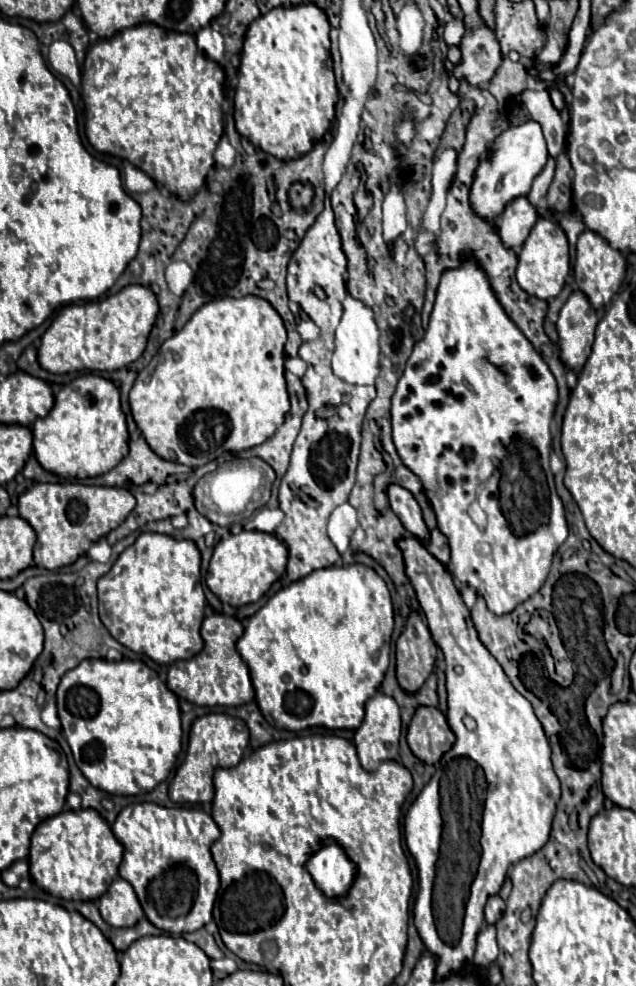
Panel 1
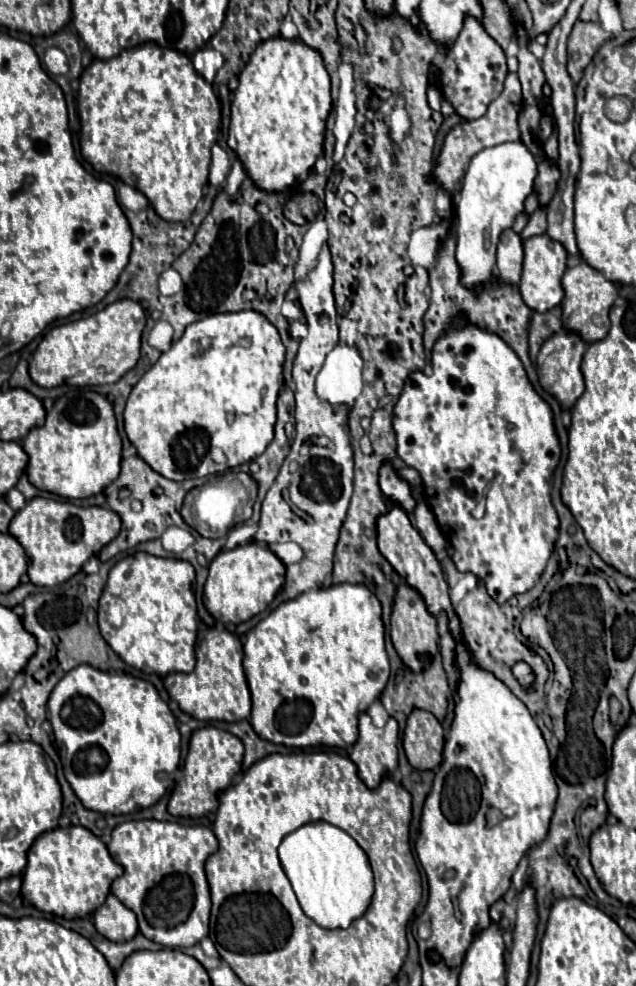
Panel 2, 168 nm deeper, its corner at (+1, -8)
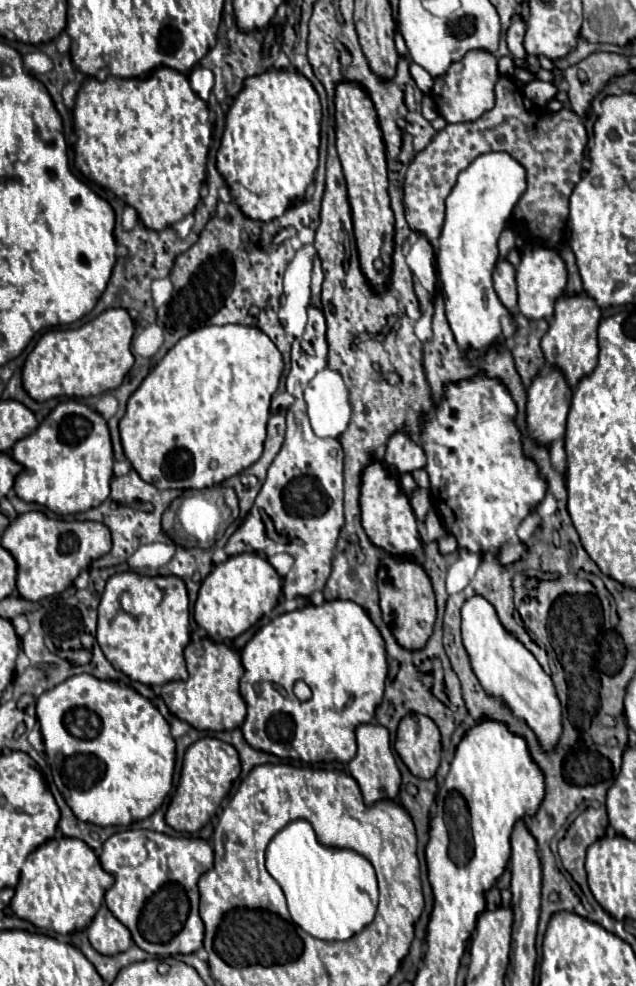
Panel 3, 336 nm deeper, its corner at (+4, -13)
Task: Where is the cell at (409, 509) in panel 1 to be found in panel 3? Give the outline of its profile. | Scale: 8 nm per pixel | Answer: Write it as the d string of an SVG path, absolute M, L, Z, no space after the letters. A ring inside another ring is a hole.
M395 434L383 454L383 464L387 466L391 476L401 478L407 472L413 472L417 468L425 466L425 454L417 442L413 442L405 434Z

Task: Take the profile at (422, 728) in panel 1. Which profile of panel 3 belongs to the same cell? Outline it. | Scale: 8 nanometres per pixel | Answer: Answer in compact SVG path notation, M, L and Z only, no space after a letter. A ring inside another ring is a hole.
M407 714L397 732L395 750L417 778L433 778L441 760L441 736L435 722L423 714Z

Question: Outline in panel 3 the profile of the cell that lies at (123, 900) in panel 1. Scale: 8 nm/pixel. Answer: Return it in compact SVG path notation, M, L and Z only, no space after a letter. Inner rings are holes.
M101 906L97 916L87 928L87 936L91 946L107 956L125 952L131 946L131 932L125 924L121 924L107 906Z

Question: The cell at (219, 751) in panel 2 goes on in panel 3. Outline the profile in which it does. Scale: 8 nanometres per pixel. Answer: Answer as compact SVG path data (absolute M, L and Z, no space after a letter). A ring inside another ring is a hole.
M205 736L205 738L197 740L195 744L191 744L185 752L181 780L179 780L179 786L177 786L171 802L169 802L165 822L179 832L201 830L211 820L215 810L219 808L223 796L231 790L239 772L241 772L239 754L231 744L211 738L211 736Z

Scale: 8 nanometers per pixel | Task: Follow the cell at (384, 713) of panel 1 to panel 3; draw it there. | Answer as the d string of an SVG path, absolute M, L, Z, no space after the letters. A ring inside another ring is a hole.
M361 724L355 730L355 736L357 736L357 754L349 762L349 772L359 782L365 804L371 806L377 800L395 800L399 784L401 784L401 774L399 774L395 756L391 752L389 730L385 726L377 726L377 724Z

